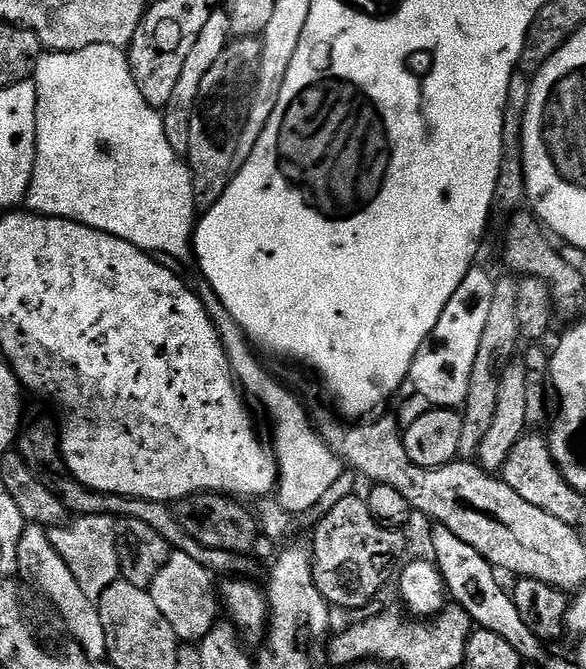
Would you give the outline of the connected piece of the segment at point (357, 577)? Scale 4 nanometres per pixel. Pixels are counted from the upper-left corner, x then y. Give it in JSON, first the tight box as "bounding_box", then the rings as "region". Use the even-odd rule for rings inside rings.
{"bounding_box":[312,496,405,608],"region":[[[344,496],[312,532],[312,577],[329,605],[340,608],[364,608],[380,592],[384,575],[405,551],[403,531],[384,528],[370,514],[367,503],[356,496]]]}

